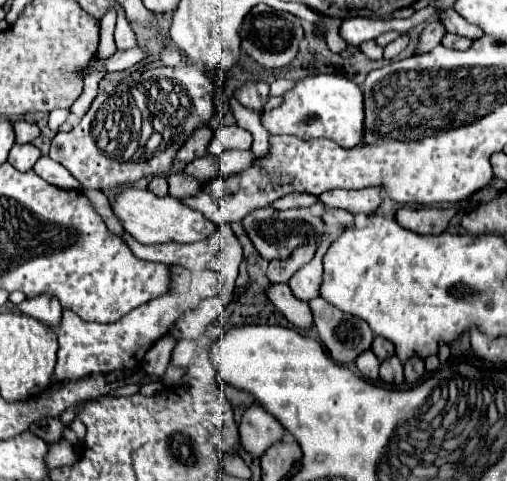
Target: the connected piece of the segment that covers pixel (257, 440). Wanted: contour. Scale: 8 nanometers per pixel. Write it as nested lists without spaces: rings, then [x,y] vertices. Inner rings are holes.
[[[251,405],[241,419],[239,435],[243,449],[251,457],[259,459],[265,449],[283,439],[285,429],[265,409],[261,409],[259,405]]]

